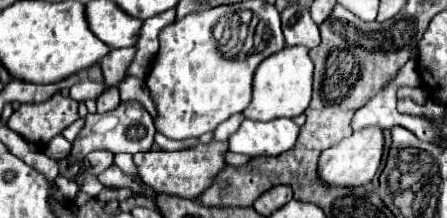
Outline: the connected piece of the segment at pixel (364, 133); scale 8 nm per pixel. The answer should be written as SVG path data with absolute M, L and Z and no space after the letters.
M366 127L362 131L352 133L350 137L342 139L342 143L322 151L320 161L318 161L318 179L328 187L360 187L366 185L378 171L380 159L382 159L382 129L380 127Z

